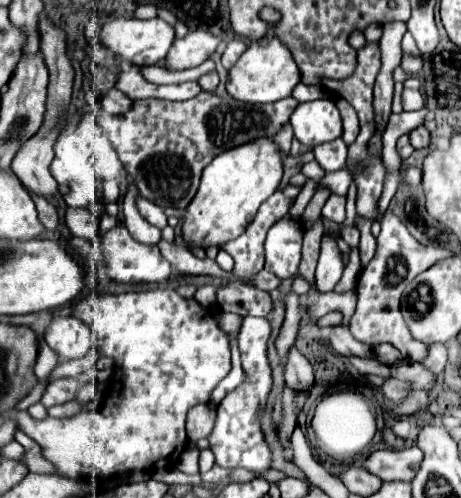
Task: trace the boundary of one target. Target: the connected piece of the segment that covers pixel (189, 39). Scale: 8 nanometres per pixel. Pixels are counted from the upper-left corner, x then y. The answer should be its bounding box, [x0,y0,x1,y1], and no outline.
[164,30,220,70]

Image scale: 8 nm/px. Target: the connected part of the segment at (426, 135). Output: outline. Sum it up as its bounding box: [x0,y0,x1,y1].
[410,126,430,148]

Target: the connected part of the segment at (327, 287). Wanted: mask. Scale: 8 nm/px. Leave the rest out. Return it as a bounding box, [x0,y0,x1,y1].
[314,236,344,292]

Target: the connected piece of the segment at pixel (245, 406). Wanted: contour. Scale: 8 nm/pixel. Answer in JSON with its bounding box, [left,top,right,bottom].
[210,316,272,470]

